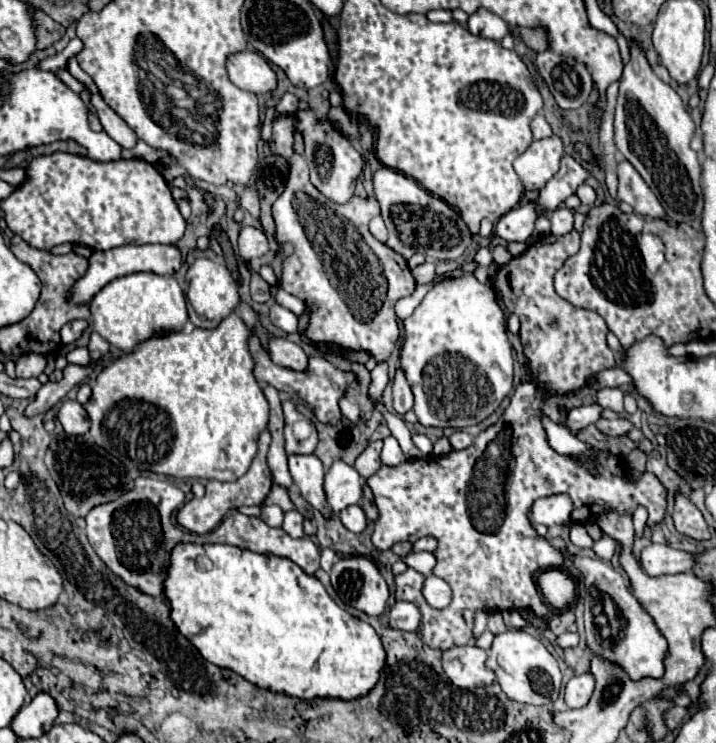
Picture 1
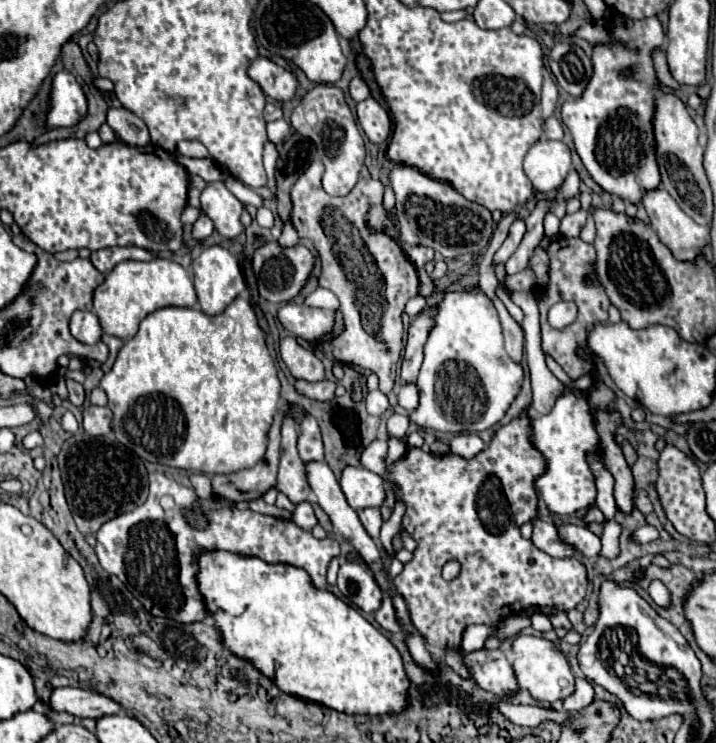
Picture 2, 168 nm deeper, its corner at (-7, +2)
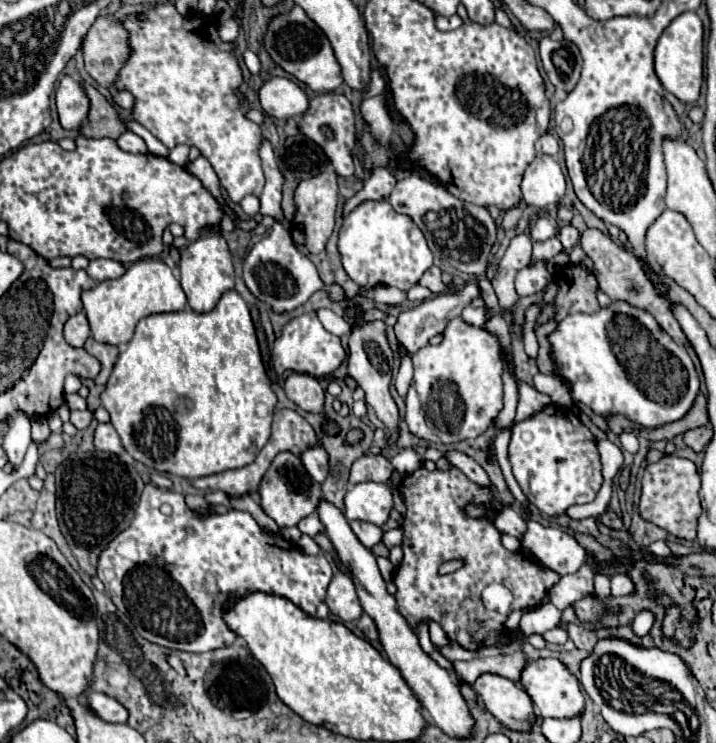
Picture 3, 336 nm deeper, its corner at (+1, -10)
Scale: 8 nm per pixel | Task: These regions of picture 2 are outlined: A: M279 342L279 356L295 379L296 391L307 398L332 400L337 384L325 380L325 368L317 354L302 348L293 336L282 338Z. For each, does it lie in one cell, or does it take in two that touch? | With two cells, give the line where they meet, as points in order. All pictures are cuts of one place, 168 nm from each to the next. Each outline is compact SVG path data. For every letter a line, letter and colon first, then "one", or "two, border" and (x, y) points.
A: two, border (295, 379), (305, 379), (307, 381), (320, 381), (324, 379)

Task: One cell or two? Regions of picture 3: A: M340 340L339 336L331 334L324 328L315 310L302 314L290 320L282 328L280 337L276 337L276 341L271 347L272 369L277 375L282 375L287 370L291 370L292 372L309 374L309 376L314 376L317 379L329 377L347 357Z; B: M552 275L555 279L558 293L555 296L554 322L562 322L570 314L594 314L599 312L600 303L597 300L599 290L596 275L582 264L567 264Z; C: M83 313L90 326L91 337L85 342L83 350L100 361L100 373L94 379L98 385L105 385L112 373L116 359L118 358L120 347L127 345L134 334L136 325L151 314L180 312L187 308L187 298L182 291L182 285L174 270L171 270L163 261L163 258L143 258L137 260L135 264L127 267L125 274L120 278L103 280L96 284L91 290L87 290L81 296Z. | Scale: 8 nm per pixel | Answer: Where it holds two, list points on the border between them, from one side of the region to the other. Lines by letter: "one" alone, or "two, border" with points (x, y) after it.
A: one
B: one
C: two, border (90, 337), (105, 343), (119, 347)

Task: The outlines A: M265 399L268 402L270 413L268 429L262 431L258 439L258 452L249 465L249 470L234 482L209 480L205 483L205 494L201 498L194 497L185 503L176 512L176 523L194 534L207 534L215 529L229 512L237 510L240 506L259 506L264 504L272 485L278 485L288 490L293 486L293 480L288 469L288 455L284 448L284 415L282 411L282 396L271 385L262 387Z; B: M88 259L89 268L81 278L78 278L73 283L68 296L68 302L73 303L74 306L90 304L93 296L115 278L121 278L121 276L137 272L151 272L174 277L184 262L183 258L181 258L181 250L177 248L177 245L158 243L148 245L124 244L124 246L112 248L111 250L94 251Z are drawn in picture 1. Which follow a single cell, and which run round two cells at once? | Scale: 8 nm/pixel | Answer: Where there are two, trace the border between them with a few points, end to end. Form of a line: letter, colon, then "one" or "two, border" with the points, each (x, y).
A: two, border (268, 429), (265, 461), (274, 484)
B: one

